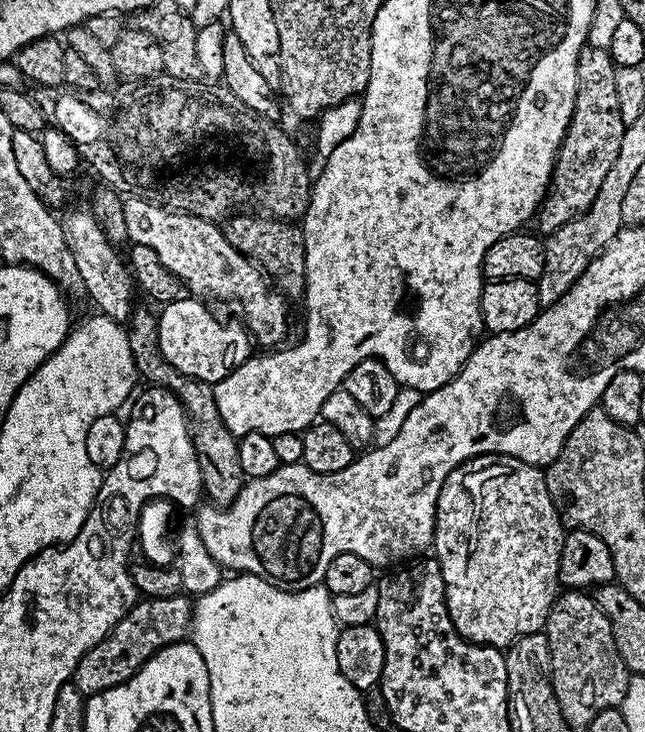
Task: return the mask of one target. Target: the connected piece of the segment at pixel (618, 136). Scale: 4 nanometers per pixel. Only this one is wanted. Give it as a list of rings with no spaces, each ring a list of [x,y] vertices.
[[[585,46],[580,51],[576,67],[574,114],[570,118],[564,141],[560,143],[552,180],[548,183],[548,194],[538,213],[541,233],[550,234],[586,211],[590,202],[598,198],[598,189],[602,186],[606,173],[610,171],[610,166],[614,166],[614,158],[618,158],[626,125],[619,113],[615,89],[616,70],[617,66],[607,48]]]

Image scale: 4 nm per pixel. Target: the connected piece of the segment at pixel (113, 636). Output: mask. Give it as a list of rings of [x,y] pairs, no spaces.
[[[184,594],[153,600],[137,599],[136,605],[110,629],[106,638],[82,654],[71,684],[78,686],[86,698],[125,684],[155,652],[171,644],[179,644],[189,635],[193,607],[193,601]]]

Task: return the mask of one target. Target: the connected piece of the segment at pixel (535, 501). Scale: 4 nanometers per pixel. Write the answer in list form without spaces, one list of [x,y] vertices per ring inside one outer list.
[[[491,455],[476,456],[456,467],[438,494],[436,533],[432,542],[434,559],[440,564],[446,548],[452,548],[452,540],[464,542],[466,552],[478,552],[478,558],[464,560],[464,572],[454,576],[462,580],[462,586],[468,586],[470,592],[444,590],[448,616],[458,634],[474,644],[487,644],[504,650],[519,636],[541,631],[547,625],[548,612],[558,595],[558,566],[565,535],[566,525],[560,521],[544,481],[544,472],[537,465],[527,464],[513,456]]]

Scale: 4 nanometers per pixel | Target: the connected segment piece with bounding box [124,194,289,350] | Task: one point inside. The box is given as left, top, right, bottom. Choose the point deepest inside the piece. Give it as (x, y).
(195, 250)

